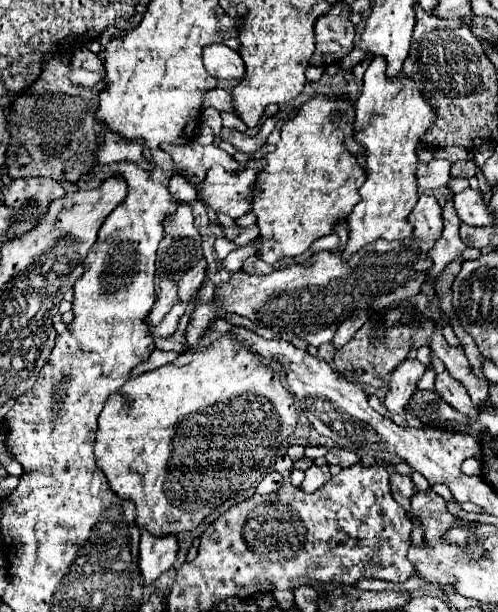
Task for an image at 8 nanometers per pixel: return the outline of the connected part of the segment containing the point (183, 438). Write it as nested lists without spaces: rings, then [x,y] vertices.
[[[223,334],[219,338],[215,338],[211,344],[199,348],[193,354],[193,360],[183,364],[183,366],[175,366],[175,364],[165,364],[157,370],[145,372],[137,378],[131,378],[125,382],[125,386],[111,394],[99,414],[99,426],[97,426],[97,438],[95,438],[95,464],[105,472],[109,488],[123,500],[129,500],[135,504],[135,524],[139,530],[147,530],[153,536],[161,538],[161,536],[179,536],[183,532],[191,532],[195,530],[209,514],[213,508],[221,506],[223,502],[235,498],[239,492],[249,490],[251,486],[255,486],[263,476],[267,476],[273,460],[283,454],[289,446],[289,436],[295,430],[299,422],[299,412],[295,408],[295,398],[291,392],[287,392],[281,384],[279,372],[275,368],[271,368],[269,364],[265,364],[261,360],[261,356],[253,354],[243,342],[231,338],[229,334]]]

